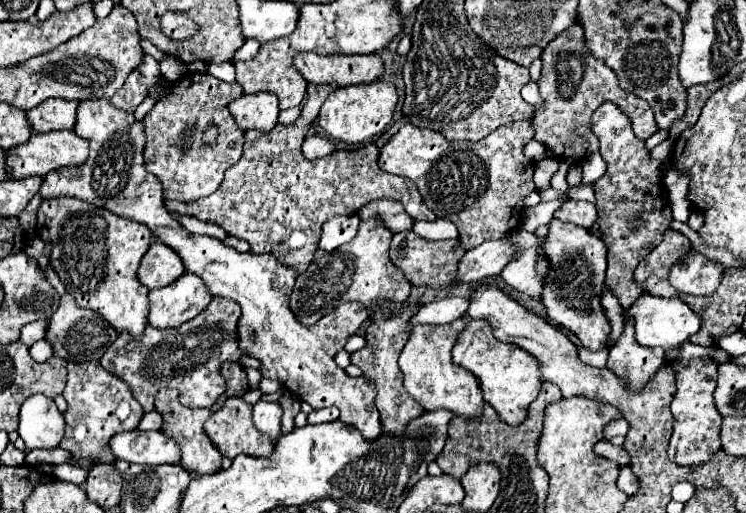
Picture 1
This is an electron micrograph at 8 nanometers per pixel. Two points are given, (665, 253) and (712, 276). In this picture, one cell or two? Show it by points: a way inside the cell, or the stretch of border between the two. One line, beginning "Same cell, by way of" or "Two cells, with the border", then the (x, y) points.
Two cells, with the border (684, 296), (671, 285), (669, 275), (671, 269), (677, 263), (680, 263), (683, 257), (692, 250)

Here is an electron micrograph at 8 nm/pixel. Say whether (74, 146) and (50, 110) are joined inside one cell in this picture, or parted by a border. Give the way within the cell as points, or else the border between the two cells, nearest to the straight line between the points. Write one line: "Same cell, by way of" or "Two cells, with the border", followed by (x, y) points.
Two cells, with the border (32, 132), (46, 133), (58, 130), (73, 130)

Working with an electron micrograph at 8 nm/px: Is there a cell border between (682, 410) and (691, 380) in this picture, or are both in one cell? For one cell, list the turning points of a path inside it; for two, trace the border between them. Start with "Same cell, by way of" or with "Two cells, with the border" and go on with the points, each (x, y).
Same cell, by way of (681, 391)

